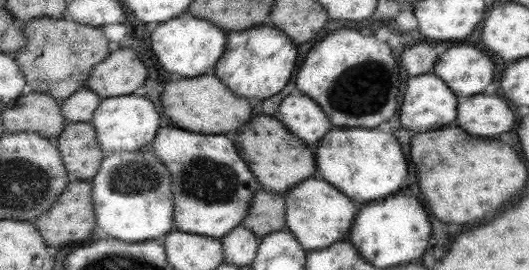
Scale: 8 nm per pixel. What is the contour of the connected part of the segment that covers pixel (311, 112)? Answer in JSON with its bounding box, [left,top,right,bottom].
[278,95,333,153]

